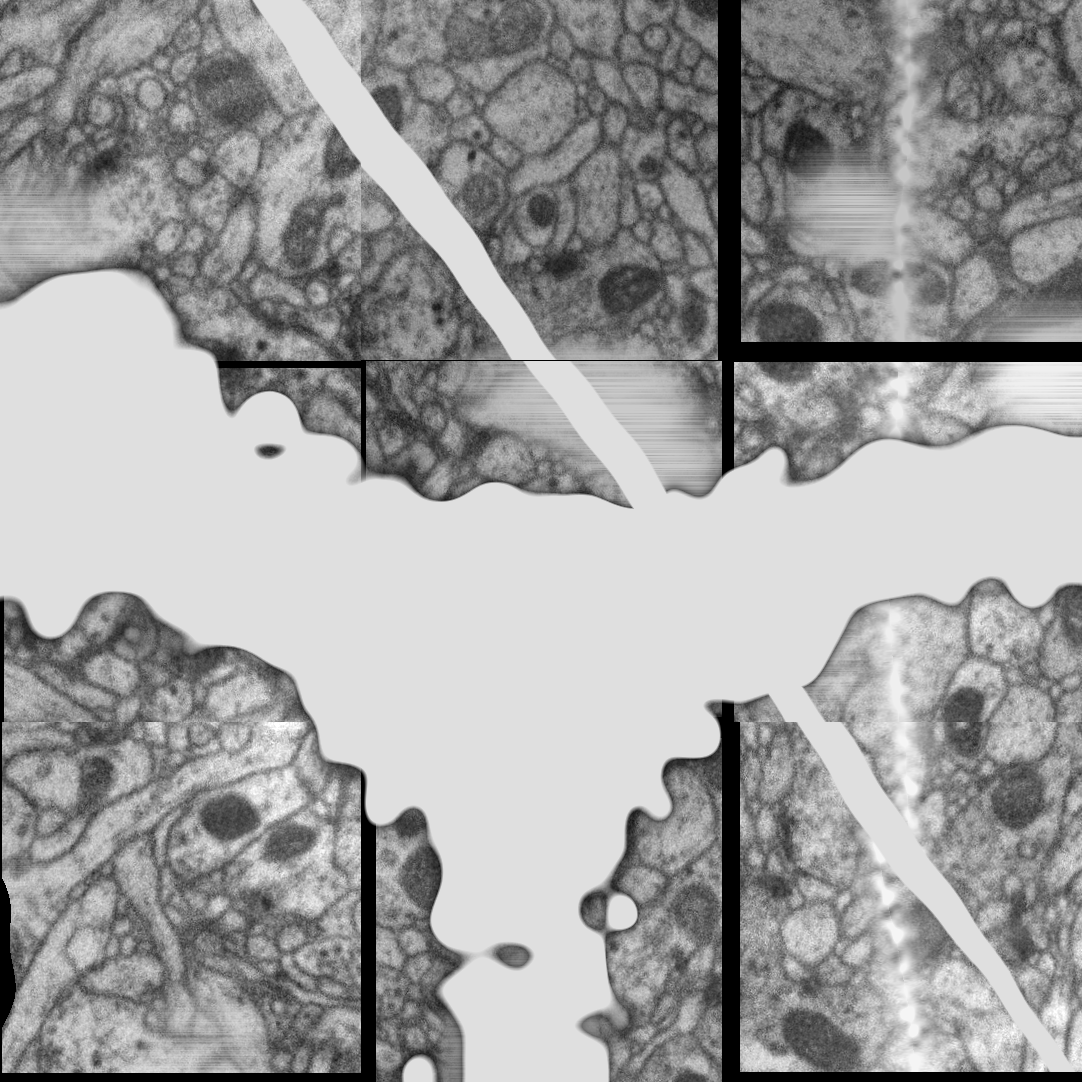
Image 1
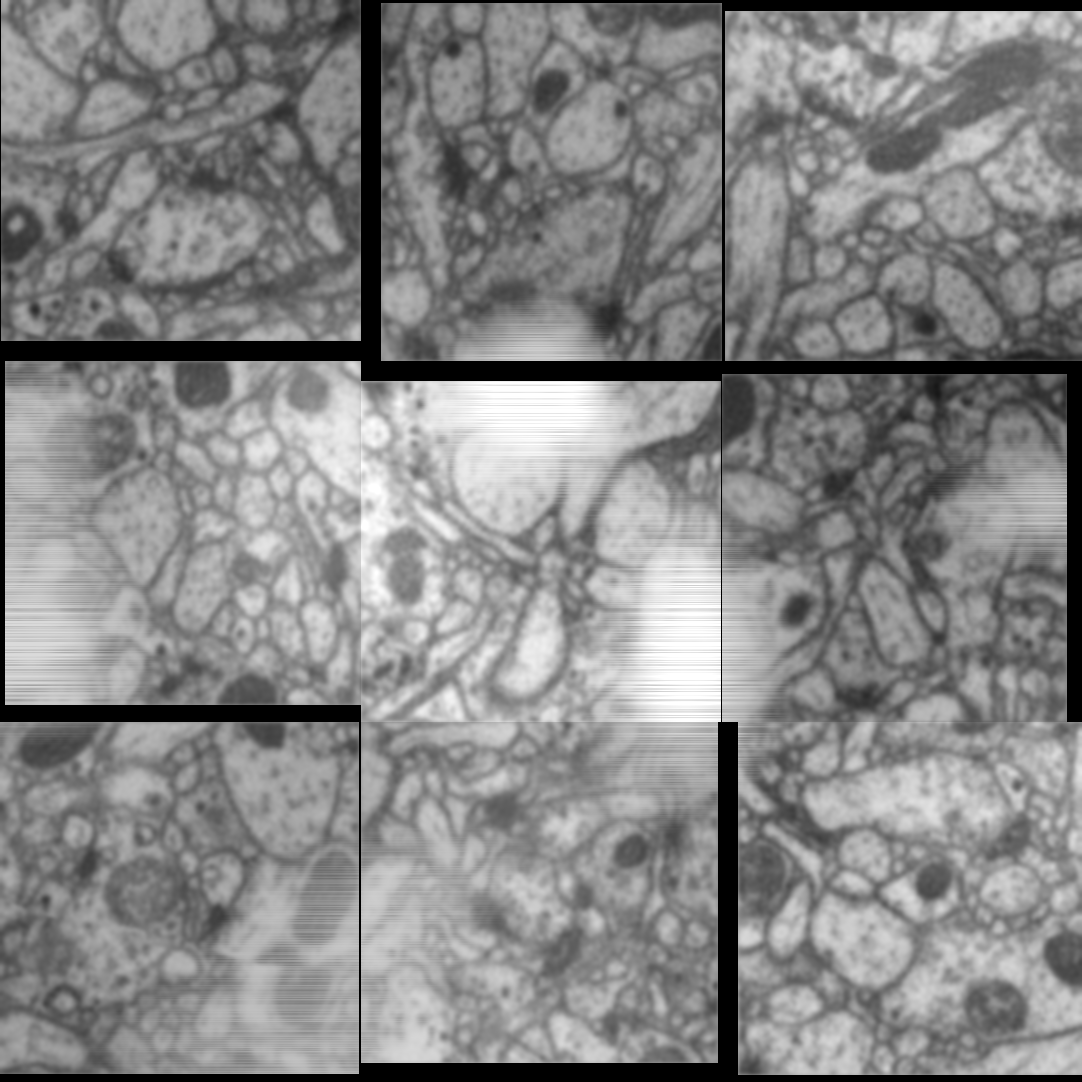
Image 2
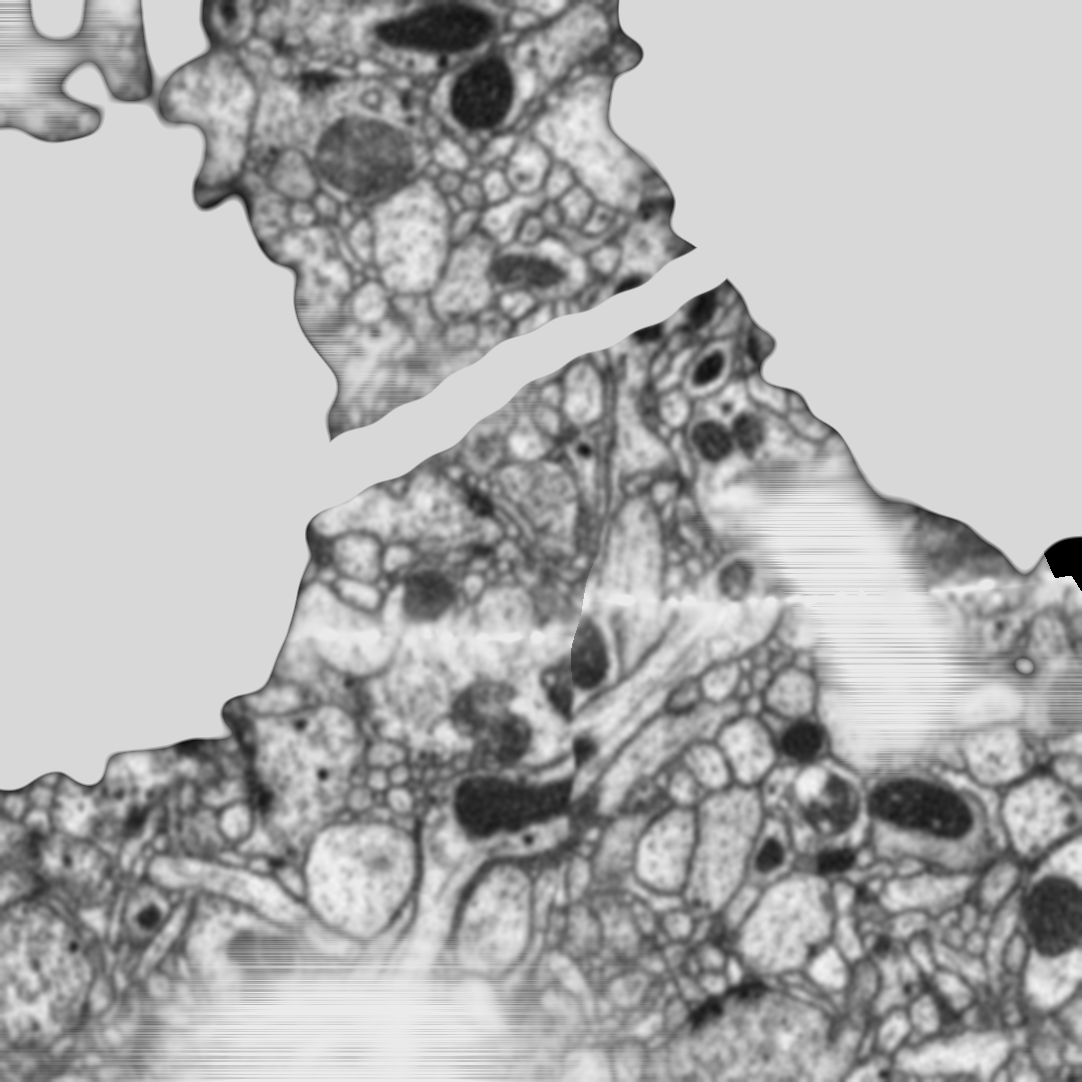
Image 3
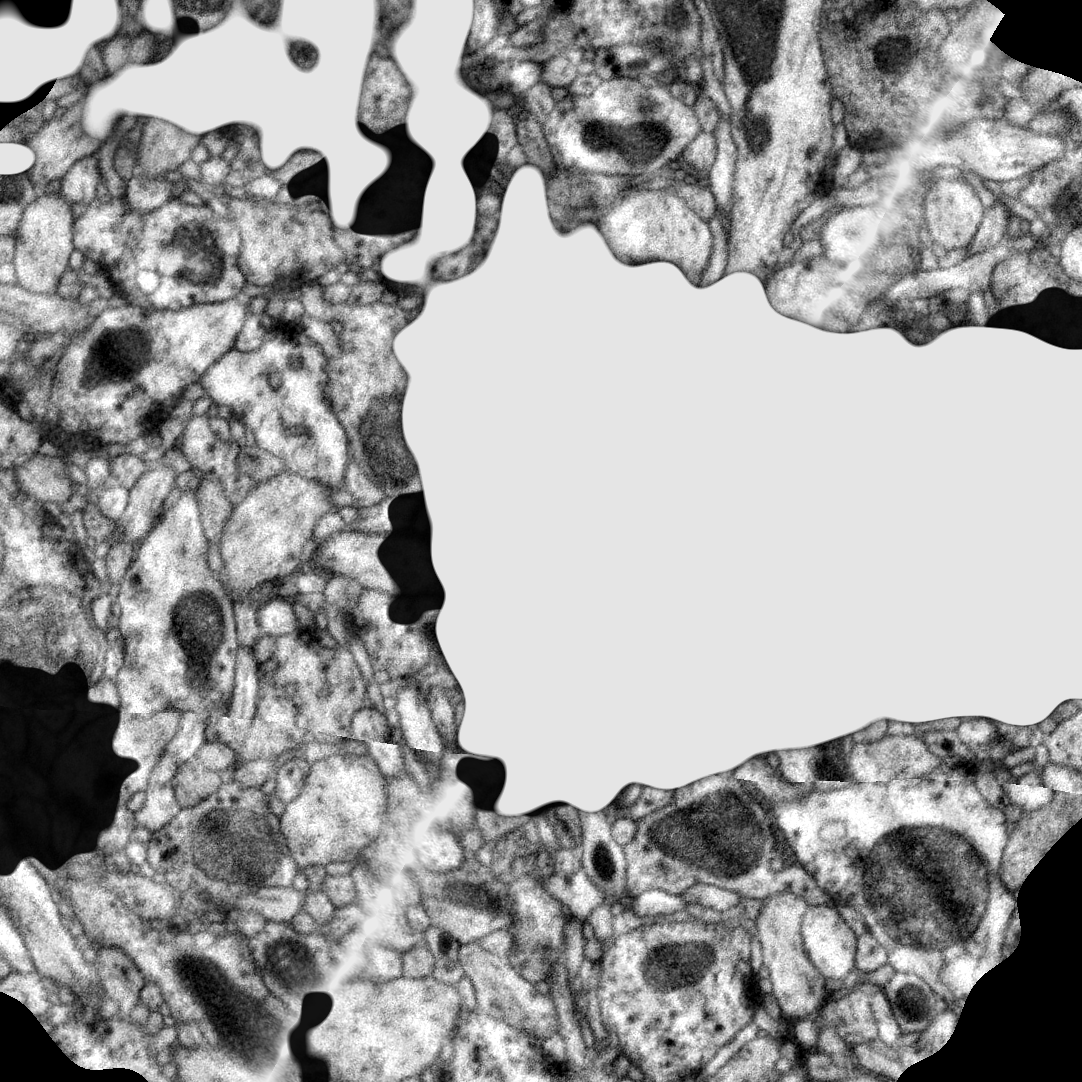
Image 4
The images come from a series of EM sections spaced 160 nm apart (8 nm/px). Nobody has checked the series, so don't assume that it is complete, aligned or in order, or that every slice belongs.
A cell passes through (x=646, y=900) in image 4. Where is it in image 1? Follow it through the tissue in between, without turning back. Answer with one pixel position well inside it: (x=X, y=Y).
(x=947, y=239)

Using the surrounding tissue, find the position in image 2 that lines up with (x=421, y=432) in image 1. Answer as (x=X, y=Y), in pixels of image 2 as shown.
(x=785, y=828)

